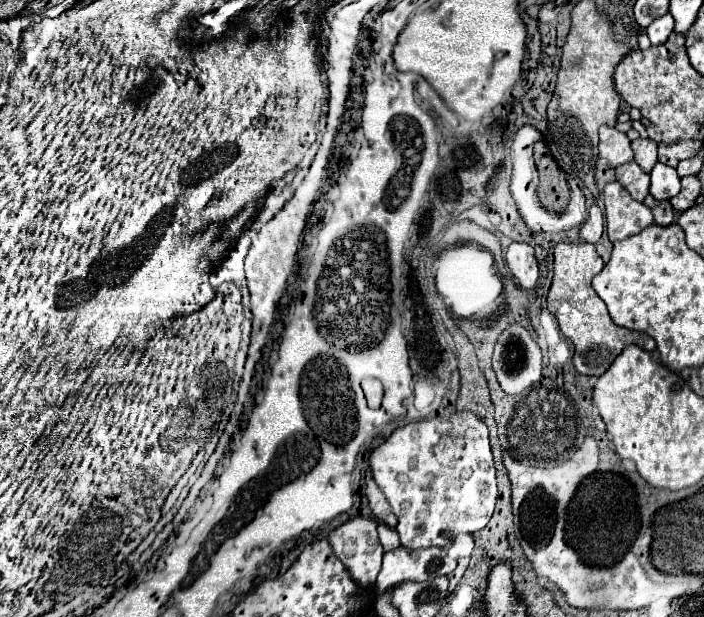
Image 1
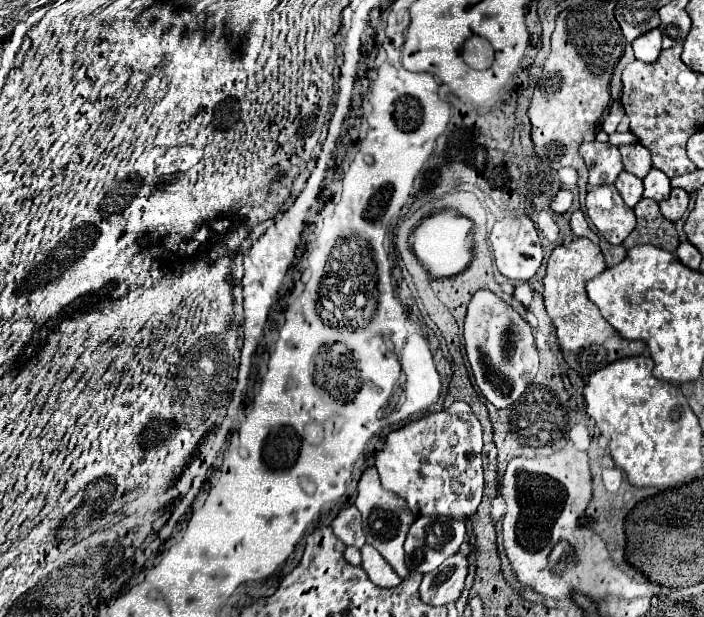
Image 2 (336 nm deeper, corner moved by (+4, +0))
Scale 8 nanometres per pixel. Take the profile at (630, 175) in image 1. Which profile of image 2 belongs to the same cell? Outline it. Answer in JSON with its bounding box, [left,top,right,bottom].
[614,171,644,207]

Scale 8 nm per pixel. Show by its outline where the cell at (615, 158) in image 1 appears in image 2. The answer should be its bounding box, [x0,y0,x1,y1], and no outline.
[580,141,624,185]

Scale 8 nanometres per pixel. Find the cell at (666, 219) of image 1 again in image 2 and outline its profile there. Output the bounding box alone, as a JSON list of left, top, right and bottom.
[622,199,680,253]

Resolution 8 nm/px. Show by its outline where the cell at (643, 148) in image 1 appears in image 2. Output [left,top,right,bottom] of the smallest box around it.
[618,143,652,179]

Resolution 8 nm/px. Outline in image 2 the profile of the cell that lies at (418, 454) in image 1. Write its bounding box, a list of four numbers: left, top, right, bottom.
[376,401,484,521]

